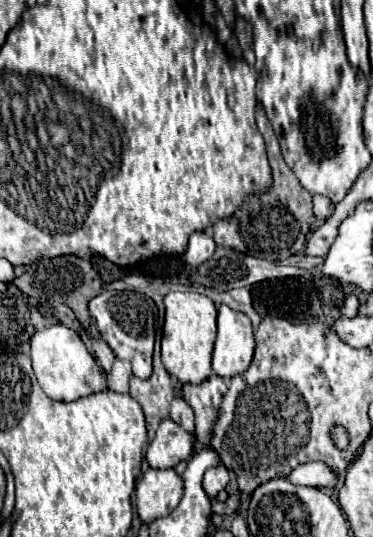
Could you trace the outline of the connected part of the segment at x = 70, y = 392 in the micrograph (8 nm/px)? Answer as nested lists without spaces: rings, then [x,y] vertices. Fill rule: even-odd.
[[[54,324],[40,332],[34,332],[30,346],[32,346],[30,356],[32,356],[34,374],[48,398],[58,402],[74,402],[84,396],[108,390],[106,372],[100,368],[98,360],[86,348],[78,332],[68,328],[66,324]]]

